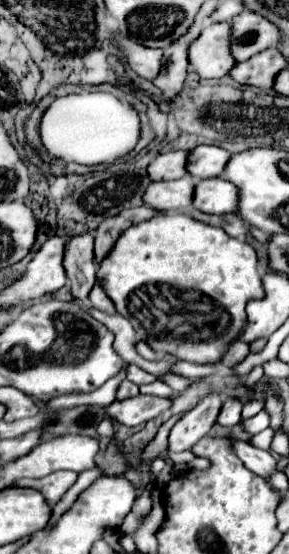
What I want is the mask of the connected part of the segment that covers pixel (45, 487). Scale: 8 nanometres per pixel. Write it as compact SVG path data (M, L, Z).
M62 470L41 479L20 479L20 482L16 482L16 486L30 486L40 490L46 496L48 504L54 506L60 500L60 496L76 482L76 478L78 478L76 472Z

